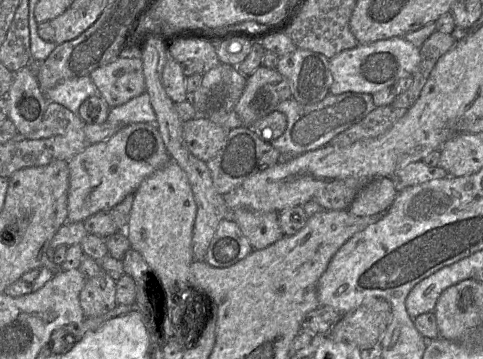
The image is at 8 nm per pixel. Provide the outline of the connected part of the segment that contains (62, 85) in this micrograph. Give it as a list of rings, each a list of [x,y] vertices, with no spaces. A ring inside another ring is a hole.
[[[81,76],[58,83],[45,92],[45,97],[48,102],[61,104],[77,114],[81,103],[96,94],[97,88],[90,76]]]

